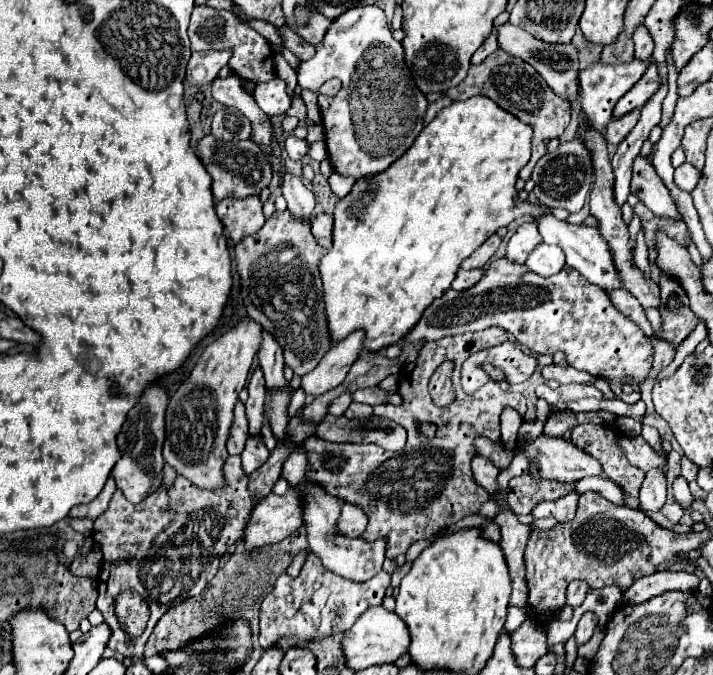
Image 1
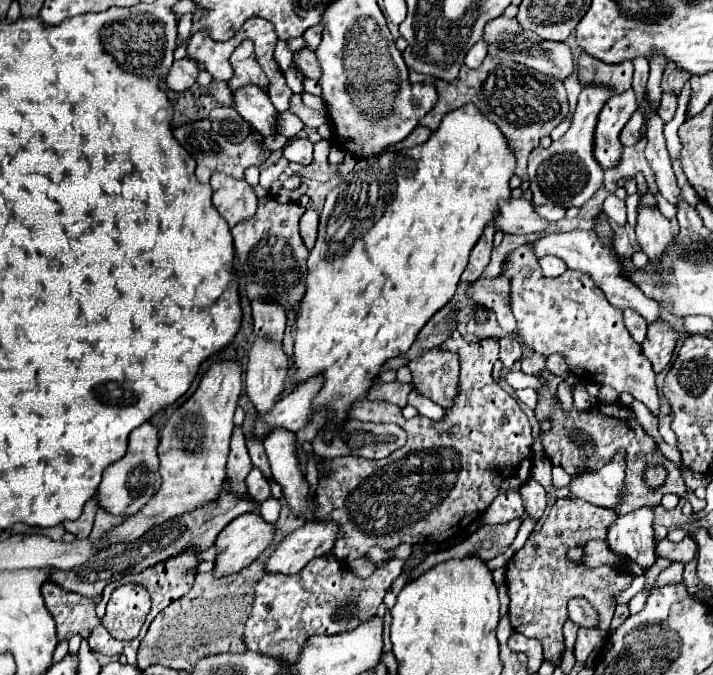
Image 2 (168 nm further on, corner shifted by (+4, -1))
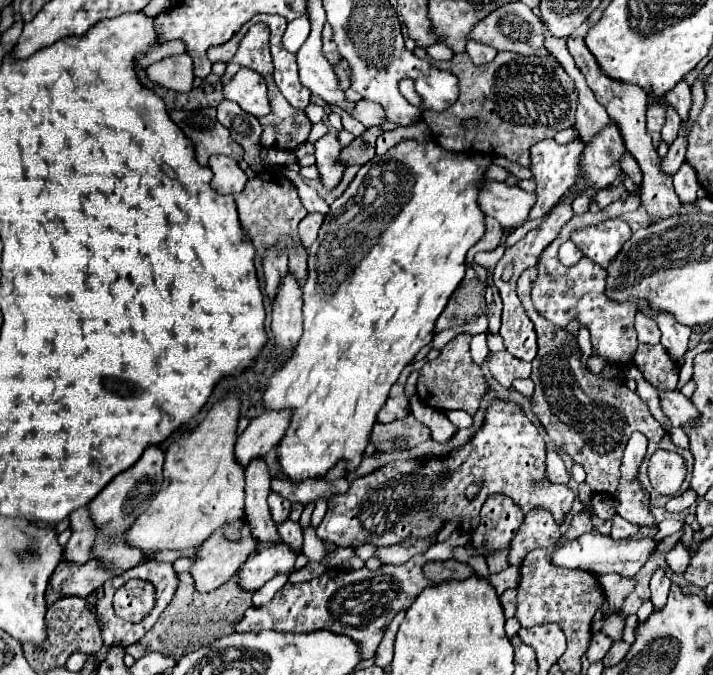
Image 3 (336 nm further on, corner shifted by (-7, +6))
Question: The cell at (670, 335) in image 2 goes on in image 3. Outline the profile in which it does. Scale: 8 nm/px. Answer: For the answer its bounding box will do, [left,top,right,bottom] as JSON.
[633,344,677,390]

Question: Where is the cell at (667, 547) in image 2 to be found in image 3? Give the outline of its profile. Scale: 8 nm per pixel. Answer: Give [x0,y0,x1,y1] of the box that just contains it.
[551,530,655,578]

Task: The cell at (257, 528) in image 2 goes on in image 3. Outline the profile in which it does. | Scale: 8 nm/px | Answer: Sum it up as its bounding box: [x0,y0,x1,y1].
[189,524,255,592]

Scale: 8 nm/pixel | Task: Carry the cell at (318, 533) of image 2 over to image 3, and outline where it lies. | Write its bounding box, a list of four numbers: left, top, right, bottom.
[237,544,299,592]

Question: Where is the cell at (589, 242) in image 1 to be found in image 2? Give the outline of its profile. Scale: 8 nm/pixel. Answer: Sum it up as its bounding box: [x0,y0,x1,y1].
[494,199,550,235]

